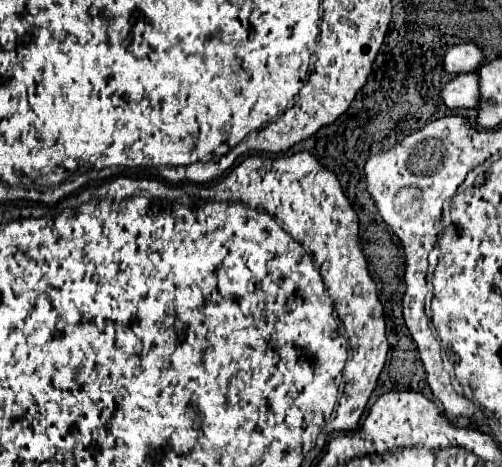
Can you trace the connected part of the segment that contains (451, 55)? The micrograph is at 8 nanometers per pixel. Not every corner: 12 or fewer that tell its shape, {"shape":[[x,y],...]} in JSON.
{"shape":[[474,43],[446,51],[444,69],[460,75],[478,71],[484,53]]}

